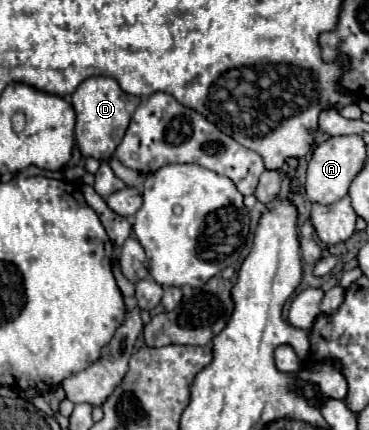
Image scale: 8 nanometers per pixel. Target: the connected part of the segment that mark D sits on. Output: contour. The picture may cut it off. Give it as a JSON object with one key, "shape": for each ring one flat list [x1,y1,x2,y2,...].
{"shape":[[93,76,87,78,77,86,77,90,71,94,71,106,75,110,77,122,75,122,75,142,79,152,85,158,95,158,99,162,109,162,121,144,135,108,139,106,139,98,125,94,117,80,111,76]]}

